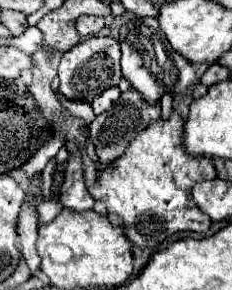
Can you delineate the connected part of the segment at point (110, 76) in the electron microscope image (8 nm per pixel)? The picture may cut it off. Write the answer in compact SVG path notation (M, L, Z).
M94 36L88 40L82 40L78 46L68 50L58 68L60 76L60 94L68 100L80 100L80 102L92 102L94 96L98 96L102 90L116 86L122 78L120 74L120 44L118 40L110 36Z

